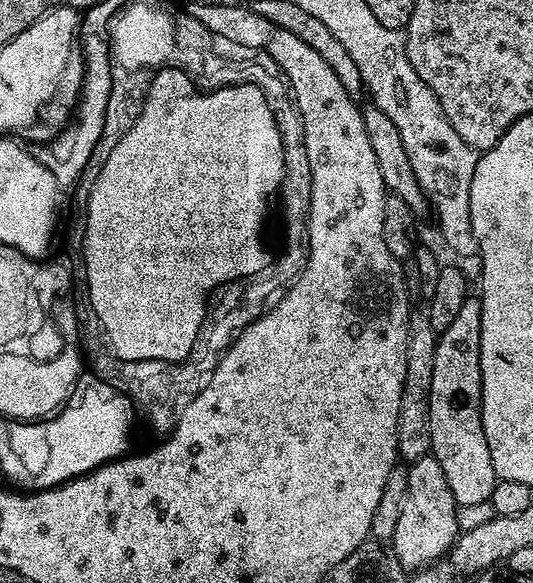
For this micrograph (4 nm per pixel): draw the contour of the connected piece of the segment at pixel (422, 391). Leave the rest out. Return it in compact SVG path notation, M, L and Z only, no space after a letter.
M411 310L404 393L400 397L400 417L396 429L398 457L407 464L412 464L420 457L430 454L430 386L432 385L432 361L436 361L438 336L439 332L432 329L432 321L425 310Z

